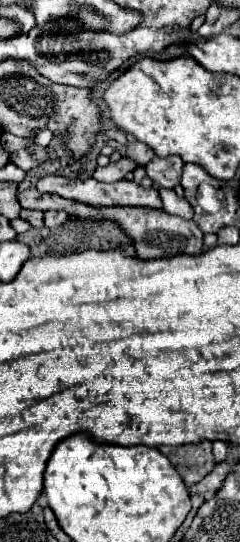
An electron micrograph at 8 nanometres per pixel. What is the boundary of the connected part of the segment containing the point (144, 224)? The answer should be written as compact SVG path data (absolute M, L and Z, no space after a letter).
M16 191L16 199L24 209L38 209L38 211L48 211L48 209L58 211L60 209L60 211L78 215L82 219L112 219L134 239L136 257L142 257L142 259L160 259L160 257L202 253L204 231L194 221L186 221L186 219L170 215L162 209L146 209L146 207L106 207L106 209L102 209L102 207L92 207L86 203L68 201L68 199L54 197L54 195L42 195L38 191Z

